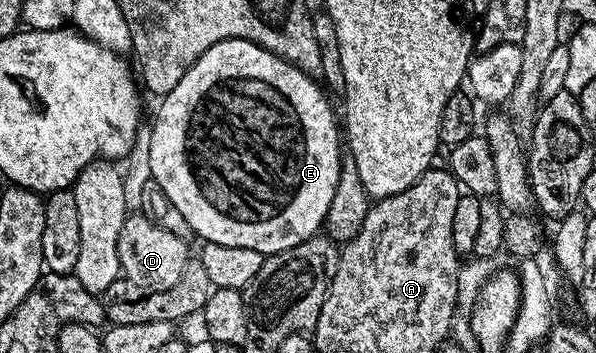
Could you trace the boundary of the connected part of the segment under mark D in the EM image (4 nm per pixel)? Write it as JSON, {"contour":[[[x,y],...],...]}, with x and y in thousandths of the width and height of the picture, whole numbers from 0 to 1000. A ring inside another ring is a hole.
{"contour":[[[221,601],[203,643],[196,688],[201,776],[242,833],[284,824],[284,813],[290,813],[290,802],[304,790],[304,768],[310,768],[317,737],[314,703],[315,686],[297,677],[297,666],[284,666],[284,654],[263,643],[238,601]]]}

